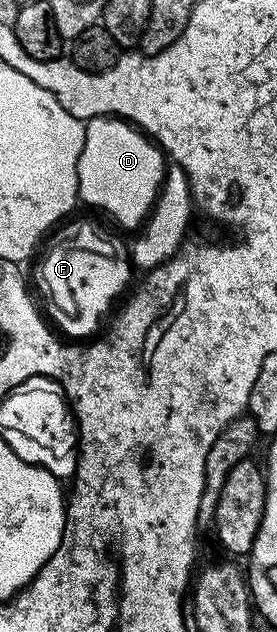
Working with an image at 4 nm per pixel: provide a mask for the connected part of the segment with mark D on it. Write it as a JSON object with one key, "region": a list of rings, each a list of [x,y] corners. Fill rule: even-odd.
{"region":[[[36,77],[34,81],[42,91],[48,91],[54,101],[62,105],[62,111],[70,115],[70,119],[82,131],[82,147],[74,163],[76,177],[76,195],[74,201],[80,205],[90,203],[94,207],[92,229],[106,229],[104,237],[110,237],[116,245],[126,245],[126,255],[130,259],[138,259],[138,245],[150,233],[154,217],[164,199],[168,181],[172,171],[178,171],[186,185],[188,213],[182,233],[178,237],[178,245],[172,245],[172,251],[166,253],[156,265],[166,265],[172,261],[180,261],[188,249],[236,249],[236,245],[248,245],[248,233],[240,229],[240,225],[232,225],[232,221],[220,221],[220,217],[212,217],[200,201],[196,201],[196,185],[192,185],[192,169],[148,129],[148,125],[140,125],[136,117],[128,117],[128,113],[116,113],[116,109],[108,109],[108,113],[72,113],[48,85],[40,85]]]}

